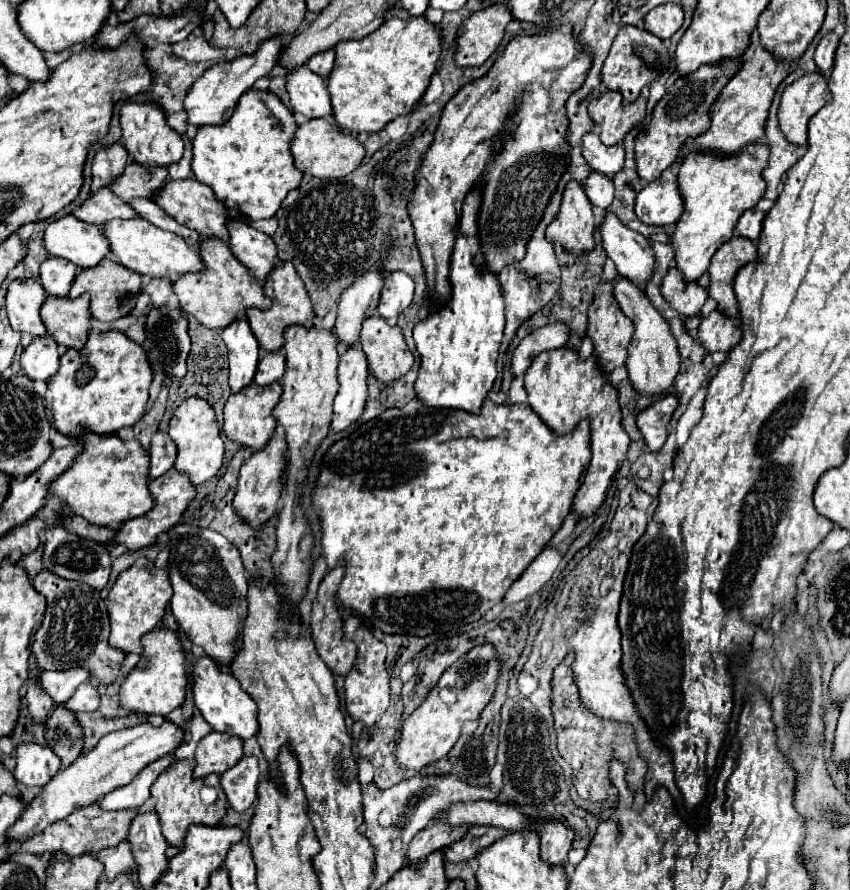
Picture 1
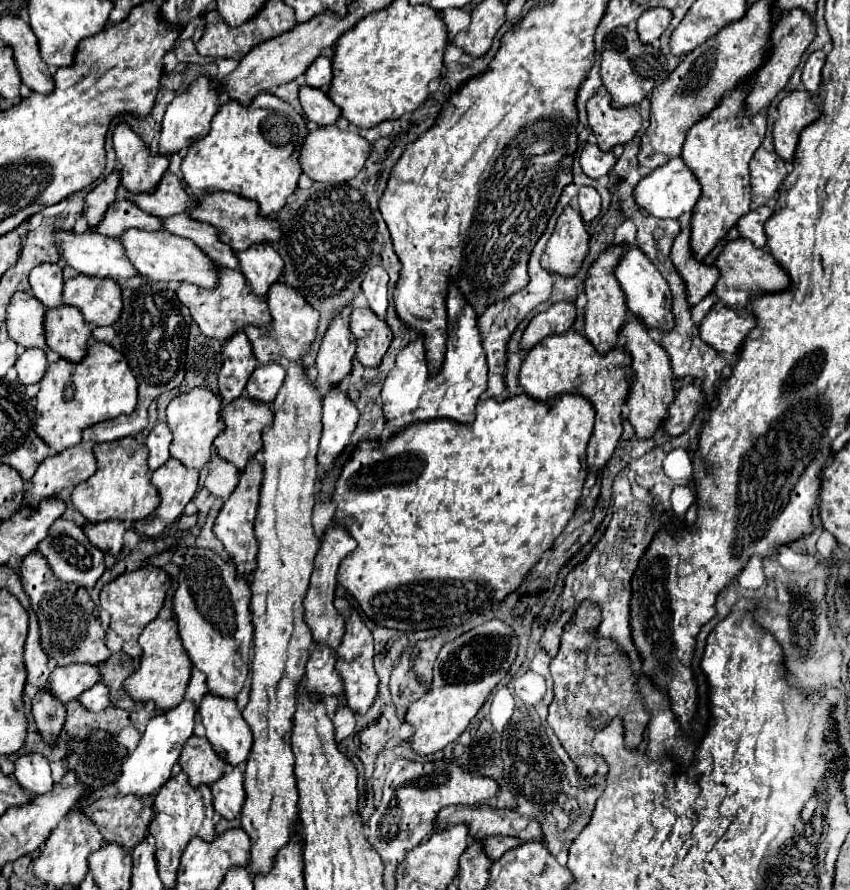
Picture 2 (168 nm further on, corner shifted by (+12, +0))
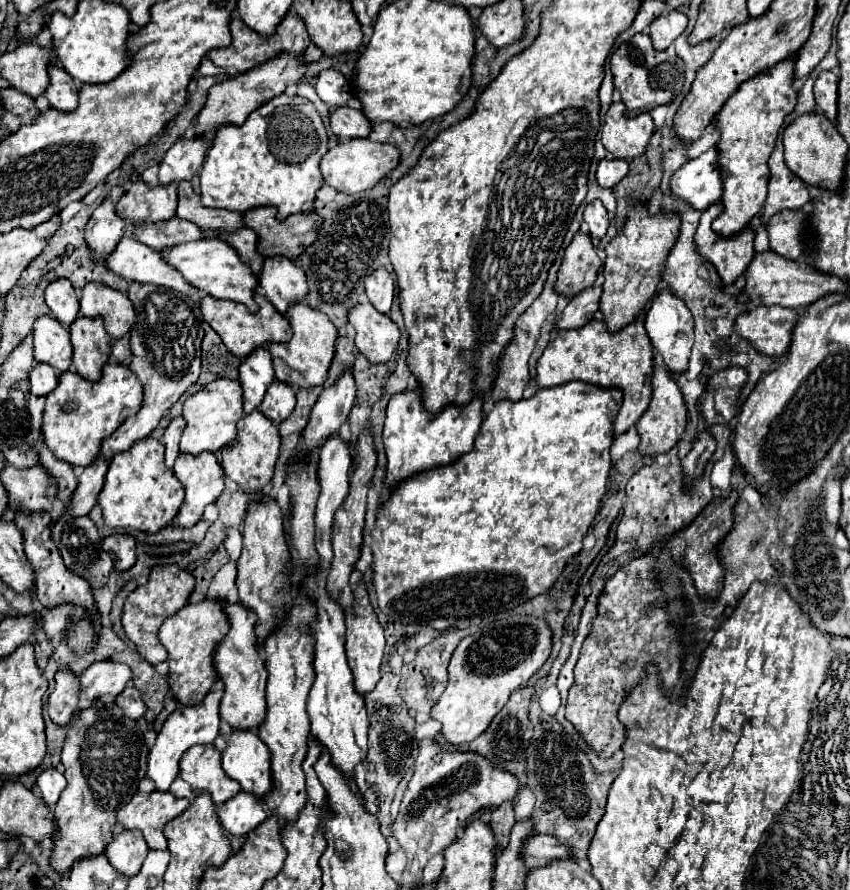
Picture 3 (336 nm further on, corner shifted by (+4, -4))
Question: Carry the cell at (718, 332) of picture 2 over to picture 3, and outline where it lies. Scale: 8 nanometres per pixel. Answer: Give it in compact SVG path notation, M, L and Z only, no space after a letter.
M759 306L737 316L733 332L753 344L757 352L775 358L785 354L797 314L799 312L791 308Z

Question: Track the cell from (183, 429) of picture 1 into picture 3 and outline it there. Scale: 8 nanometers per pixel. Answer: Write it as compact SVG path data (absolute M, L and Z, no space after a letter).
M213 380L193 396L189 396L183 404L183 418L187 422L185 432L181 436L181 452L199 456L203 452L217 452L223 446L231 444L237 436L237 422L243 416L243 396L237 380Z

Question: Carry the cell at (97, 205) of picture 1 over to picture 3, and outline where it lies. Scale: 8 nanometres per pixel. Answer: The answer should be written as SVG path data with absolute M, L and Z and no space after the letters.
M169 218L167 222L155 222L155 226L139 226L139 230L133 228L133 238L151 246L153 250L161 250L167 246L175 246L189 240L201 240L201 228L193 222Z

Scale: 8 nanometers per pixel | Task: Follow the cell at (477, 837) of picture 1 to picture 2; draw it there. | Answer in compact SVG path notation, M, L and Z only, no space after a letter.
M489 836L483 842L487 846L487 856L491 856L493 860L499 860L507 850L523 844L519 838L509 838L509 836Z

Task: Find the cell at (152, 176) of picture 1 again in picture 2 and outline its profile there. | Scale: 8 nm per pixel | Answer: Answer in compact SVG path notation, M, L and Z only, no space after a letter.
M169 170L163 176L163 182L159 184L159 190L155 190L153 196L139 194L139 198L131 198L131 194L127 194L127 200L135 202L139 208L143 208L149 214L155 214L159 218L181 214L181 212L187 212L189 208L197 206L197 198L189 196L185 192L181 180Z

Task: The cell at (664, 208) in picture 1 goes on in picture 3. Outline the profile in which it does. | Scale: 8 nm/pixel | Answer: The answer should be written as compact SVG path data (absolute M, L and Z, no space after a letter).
M709 148L699 158L689 160L671 176L671 196L687 202L693 210L703 212L707 206L717 204L723 186L717 168L717 150Z

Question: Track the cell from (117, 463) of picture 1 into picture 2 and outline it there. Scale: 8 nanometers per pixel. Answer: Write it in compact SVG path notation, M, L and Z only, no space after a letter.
M121 438L119 442L95 446L97 472L75 486L71 502L89 522L121 520L125 524L135 524L147 518L159 506L159 492L151 484L151 474L147 466L147 446L137 444L135 438Z

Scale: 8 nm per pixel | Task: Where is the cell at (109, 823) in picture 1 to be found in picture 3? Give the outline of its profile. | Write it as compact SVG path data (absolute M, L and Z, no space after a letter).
M155 790L149 794L135 794L135 798L119 810L117 824L123 830L141 830L149 848L165 850L165 824L179 816L189 804L191 802L187 798L175 798L171 792Z

